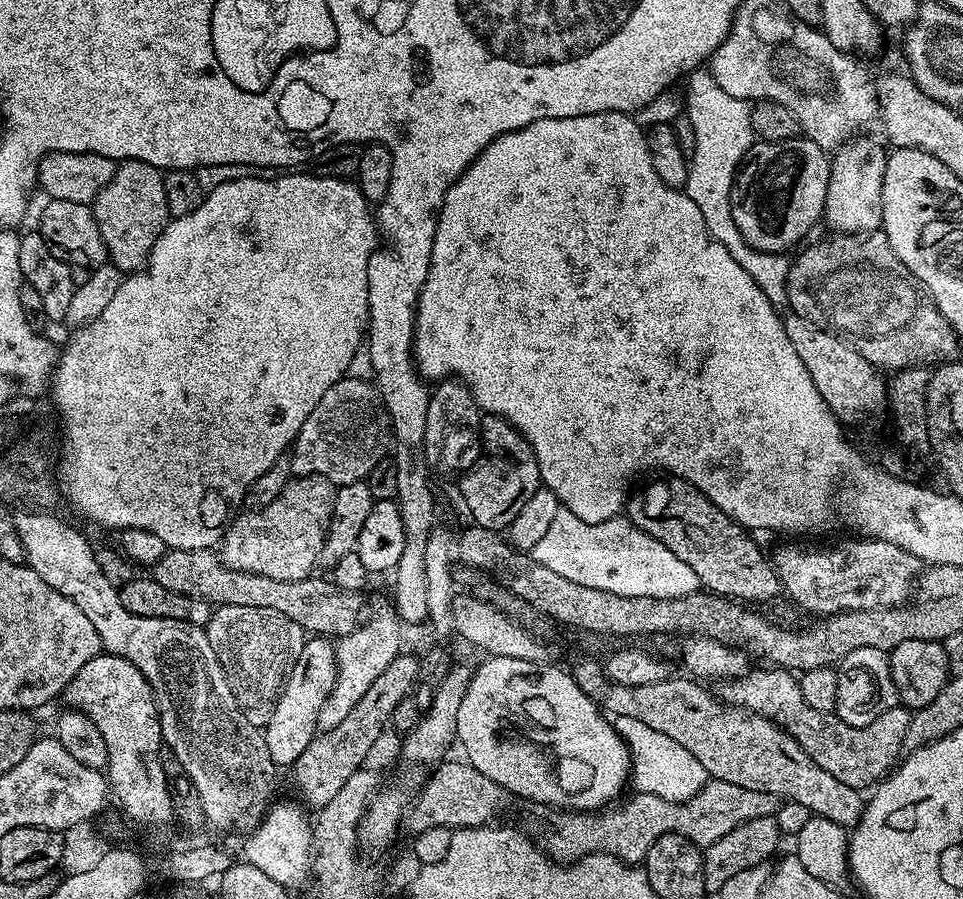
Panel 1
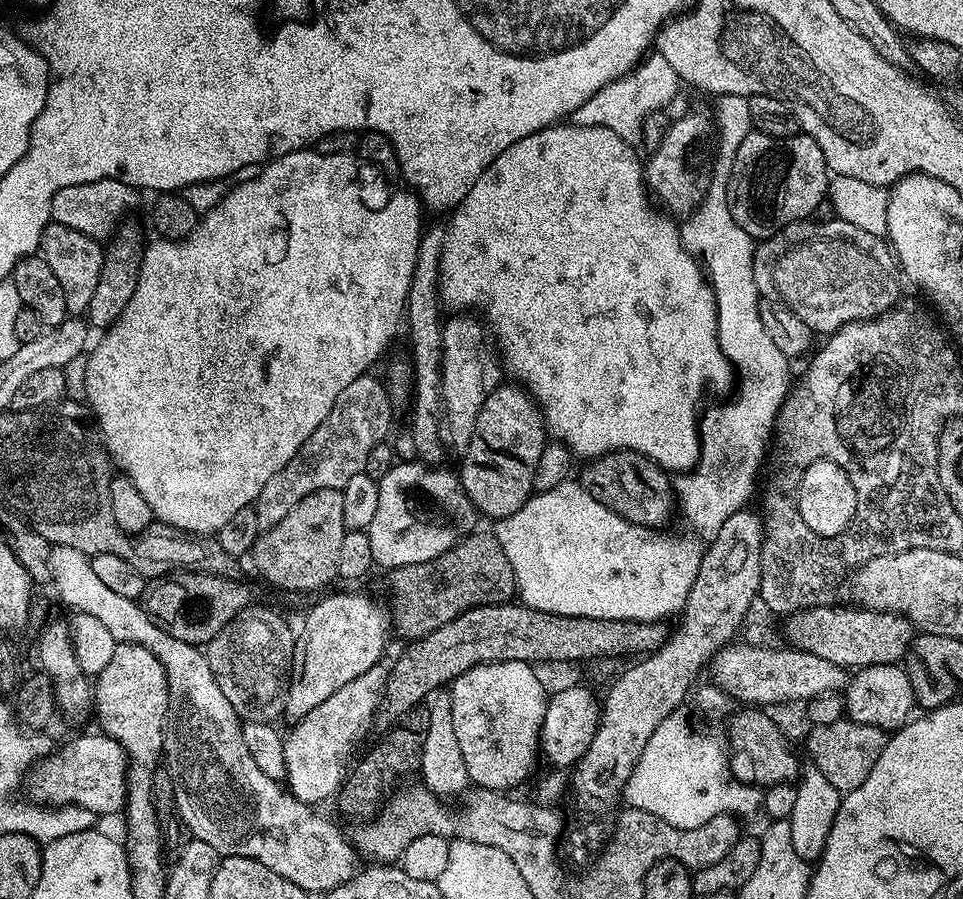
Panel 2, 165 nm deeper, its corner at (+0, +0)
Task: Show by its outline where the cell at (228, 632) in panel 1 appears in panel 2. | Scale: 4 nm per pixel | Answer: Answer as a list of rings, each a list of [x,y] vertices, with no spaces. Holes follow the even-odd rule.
[[[259,606],[247,608],[207,644],[206,655],[218,686],[222,686],[222,694],[230,698],[230,706],[234,706],[241,718],[254,724],[267,724],[284,716],[298,640],[278,613]]]

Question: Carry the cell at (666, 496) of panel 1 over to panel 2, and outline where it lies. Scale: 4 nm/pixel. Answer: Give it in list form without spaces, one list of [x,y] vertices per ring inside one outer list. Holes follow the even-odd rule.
[[[621,450],[607,452],[601,456],[589,459],[584,468],[582,483],[584,489],[590,493],[602,506],[614,510],[631,524],[643,528],[663,529],[664,524],[675,513],[678,501],[674,491],[674,480],[660,465],[644,456],[640,450]]]

